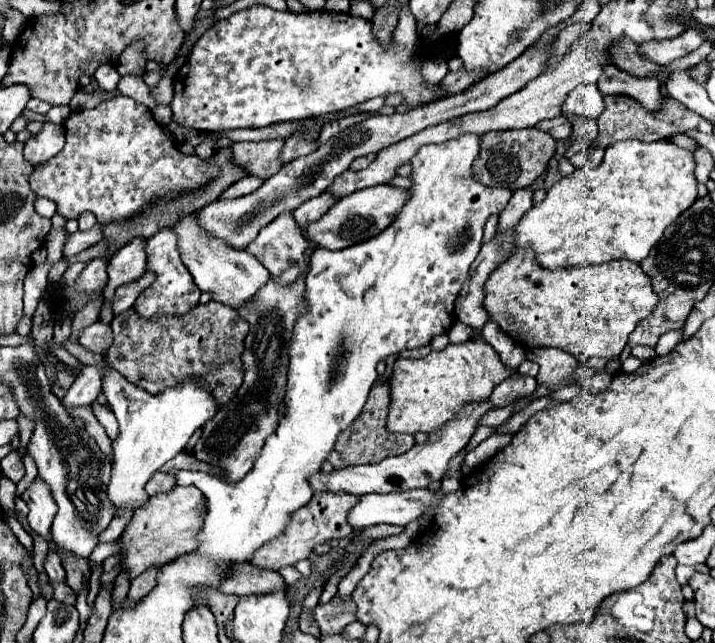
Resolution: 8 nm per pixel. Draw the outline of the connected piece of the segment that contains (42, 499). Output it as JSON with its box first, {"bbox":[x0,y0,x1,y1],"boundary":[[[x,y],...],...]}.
{"bbox":[22,478,56,538],"boundary":[[[36,478],[32,482],[32,486],[22,494],[22,498],[30,506],[30,514],[28,514],[30,530],[34,534],[46,538],[50,534],[50,524],[56,514],[56,502],[50,496],[48,484],[44,484],[40,478]]]}

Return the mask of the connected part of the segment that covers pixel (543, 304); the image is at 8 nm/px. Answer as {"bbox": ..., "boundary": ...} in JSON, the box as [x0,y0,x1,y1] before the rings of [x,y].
{"bbox":[484,250,658,358],"boundary":[[[516,250],[506,262],[502,262],[484,284],[484,306],[494,322],[522,348],[554,346],[574,356],[602,356],[618,358],[626,346],[632,328],[658,304],[658,296],[652,290],[650,278],[642,272],[640,264],[628,260],[612,260],[598,266],[576,266],[564,270],[544,270],[536,266],[532,250]]]}

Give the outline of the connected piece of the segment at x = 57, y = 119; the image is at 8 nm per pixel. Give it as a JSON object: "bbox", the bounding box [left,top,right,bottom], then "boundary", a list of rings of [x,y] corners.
{"bbox":[46,105,72,124],"boundary":[[[68,105],[52,106],[49,113],[46,114],[47,122],[62,124],[66,118],[68,118],[71,112],[72,111]]]}

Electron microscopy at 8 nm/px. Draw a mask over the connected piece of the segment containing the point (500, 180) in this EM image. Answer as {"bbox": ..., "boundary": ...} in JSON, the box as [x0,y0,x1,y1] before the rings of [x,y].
{"bbox":[474,128,556,192],"boundary":[[[538,128],[524,130],[504,130],[504,132],[486,132],[482,136],[480,158],[474,162],[474,180],[484,186],[502,186],[512,192],[524,186],[530,186],[544,170],[548,160],[556,152],[556,140]]]}

